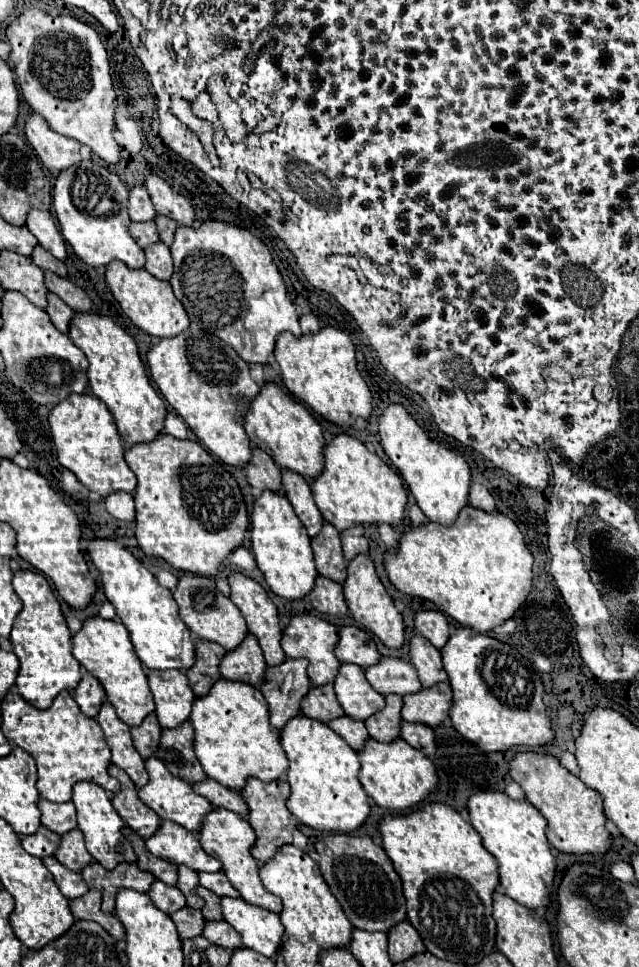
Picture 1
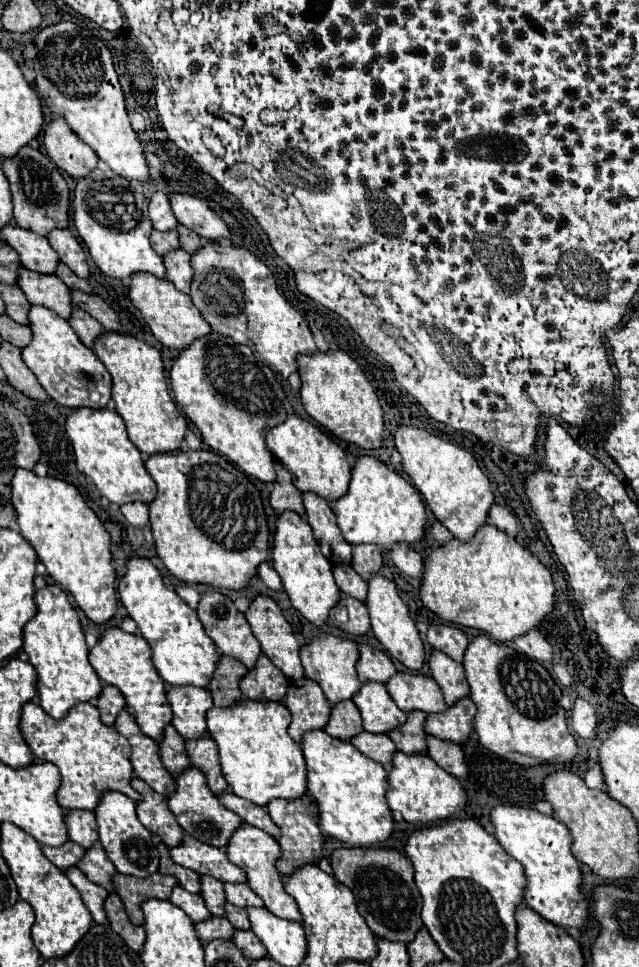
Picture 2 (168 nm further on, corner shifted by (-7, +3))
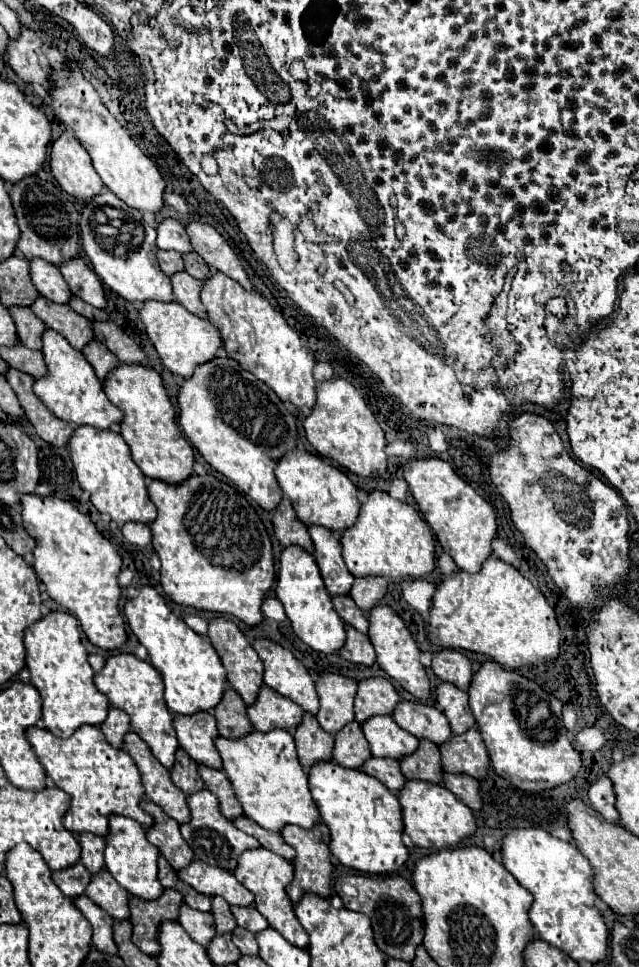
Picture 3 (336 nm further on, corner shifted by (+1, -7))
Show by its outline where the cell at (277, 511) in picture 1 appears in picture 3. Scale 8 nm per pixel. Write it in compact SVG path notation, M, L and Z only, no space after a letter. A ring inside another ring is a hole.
M285 546L279 558L277 586L275 596L285 606L285 614L295 630L295 634L313 650L331 654L345 644L345 622L339 618L331 604L331 596L323 584L323 578L317 570L315 558L305 552L301 546Z

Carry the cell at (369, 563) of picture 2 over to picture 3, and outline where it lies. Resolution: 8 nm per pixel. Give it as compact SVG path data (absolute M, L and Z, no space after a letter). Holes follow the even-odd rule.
M357 576L355 584L351 588L351 596L355 604L363 610L369 612L373 606L377 606L387 592L387 578L383 576Z

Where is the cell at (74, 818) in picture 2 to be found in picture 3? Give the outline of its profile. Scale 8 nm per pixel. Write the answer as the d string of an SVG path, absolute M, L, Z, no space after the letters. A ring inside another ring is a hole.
M81 832L77 840L81 844L81 862L87 866L87 870L91 870L91 874L97 874L97 870L101 870L103 866L103 850L105 850L103 838L97 834Z

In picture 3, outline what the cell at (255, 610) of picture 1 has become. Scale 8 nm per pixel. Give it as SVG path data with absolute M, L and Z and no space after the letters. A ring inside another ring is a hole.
M257 638L251 646L265 666L263 682L297 702L303 710L317 714L317 692L313 686L313 676L307 668L289 650L269 638Z

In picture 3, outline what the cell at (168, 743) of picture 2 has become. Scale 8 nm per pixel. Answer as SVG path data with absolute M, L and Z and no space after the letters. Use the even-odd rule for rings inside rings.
M177 748L175 764L169 770L169 774L171 774L173 784L181 788L185 794L193 794L205 786L197 774L197 762L191 760L183 748Z

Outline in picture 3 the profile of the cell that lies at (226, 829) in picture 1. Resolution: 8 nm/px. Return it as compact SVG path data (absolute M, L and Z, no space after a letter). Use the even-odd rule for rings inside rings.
M253 848L253 850L245 850L239 860L237 860L237 868L235 868L235 878L245 884L253 896L255 896L255 908L267 918L269 926L275 928L285 940L297 944L299 948L307 948L307 934L303 930L303 926L299 924L299 920L293 914L293 904L289 900L289 896L285 894L285 886L293 876L293 866L289 860L277 856L275 852L269 852L265 848Z

